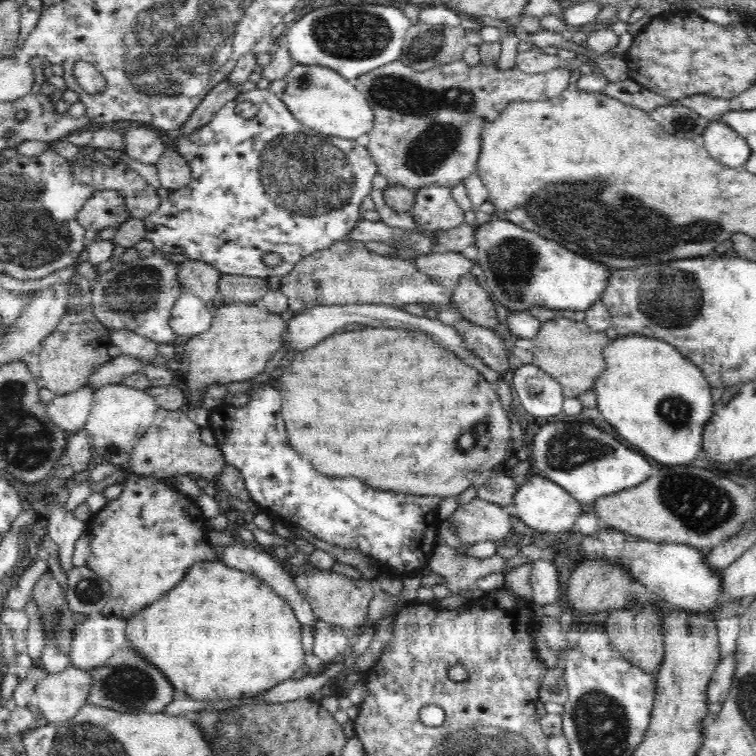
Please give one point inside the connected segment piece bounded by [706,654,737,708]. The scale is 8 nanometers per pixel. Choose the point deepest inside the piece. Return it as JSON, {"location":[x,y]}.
{"location":[718,689]}

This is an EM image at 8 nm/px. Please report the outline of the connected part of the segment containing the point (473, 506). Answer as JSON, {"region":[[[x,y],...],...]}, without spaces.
{"region":[[[476,496],[470,502],[460,504],[447,520],[457,530],[457,536],[460,538],[461,544],[473,545],[485,540],[502,541],[512,530],[511,514],[513,514],[511,509],[505,509],[492,502],[486,502]]]}

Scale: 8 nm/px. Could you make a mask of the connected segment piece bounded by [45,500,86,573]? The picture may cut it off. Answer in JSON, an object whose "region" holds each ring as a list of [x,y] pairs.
{"region":[[[56,500],[46,507],[47,515],[47,534],[58,545],[58,560],[65,572],[68,573],[74,568],[72,563],[72,554],[74,554],[74,546],[78,542],[78,538],[85,534],[86,523],[79,521],[70,511],[66,511],[65,505],[58,503]]]}

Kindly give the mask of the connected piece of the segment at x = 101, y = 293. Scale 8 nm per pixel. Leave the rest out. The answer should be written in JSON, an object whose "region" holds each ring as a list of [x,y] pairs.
{"region":[[[162,253],[138,257],[134,262],[113,264],[113,269],[102,273],[94,281],[92,292],[92,312],[96,318],[110,329],[134,331],[154,342],[175,343],[176,334],[169,325],[172,308],[184,289],[178,281],[179,264],[164,257]]]}

